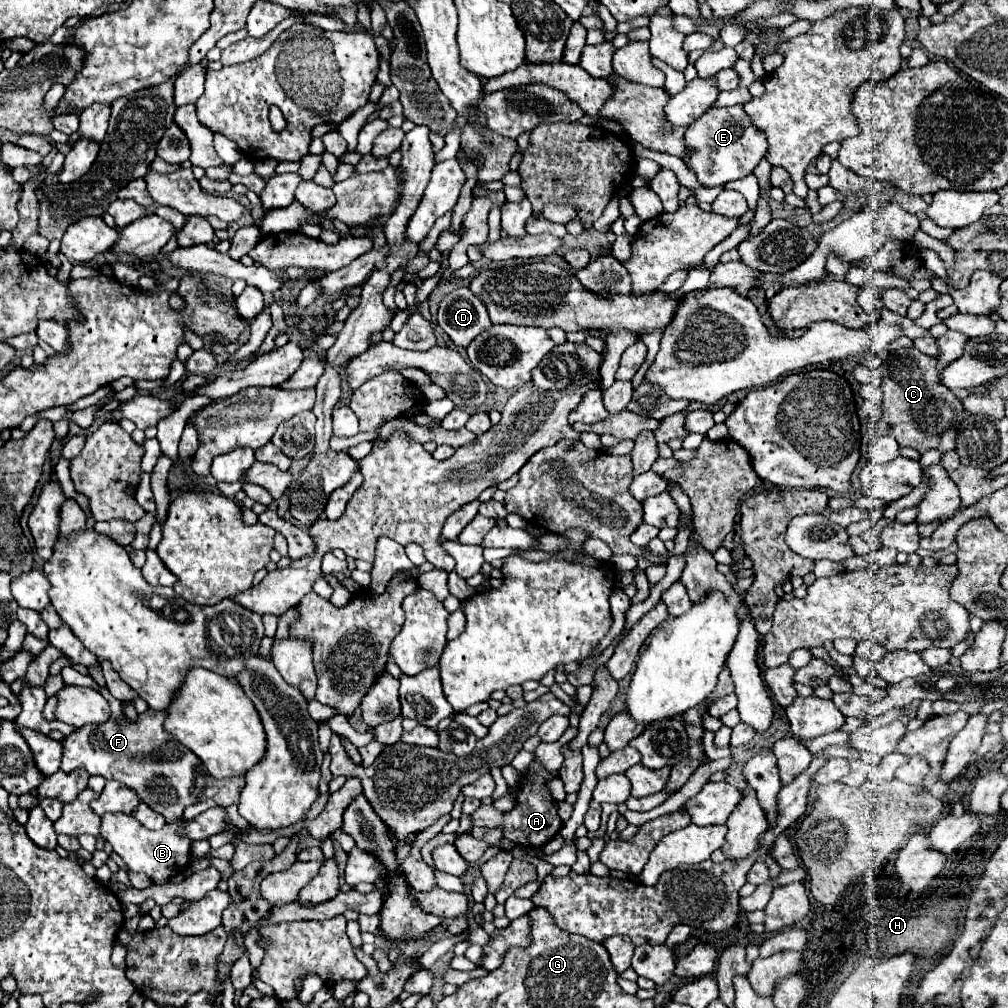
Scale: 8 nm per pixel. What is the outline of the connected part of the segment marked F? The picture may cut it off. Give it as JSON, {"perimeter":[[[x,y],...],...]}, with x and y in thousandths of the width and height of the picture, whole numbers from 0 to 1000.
{"perimeter":[[[109,688],[109,714],[97,720],[81,720],[69,732],[63,732],[62,764],[71,766],[83,760],[89,768],[103,770],[105,774],[117,774],[123,780],[135,784],[141,796],[159,806],[165,815],[171,815],[173,804],[194,798],[196,792],[238,792],[242,772],[214,774],[206,768],[200,754],[185,744],[169,726],[163,724],[163,706],[145,704],[131,716],[121,708],[119,696]]]}

